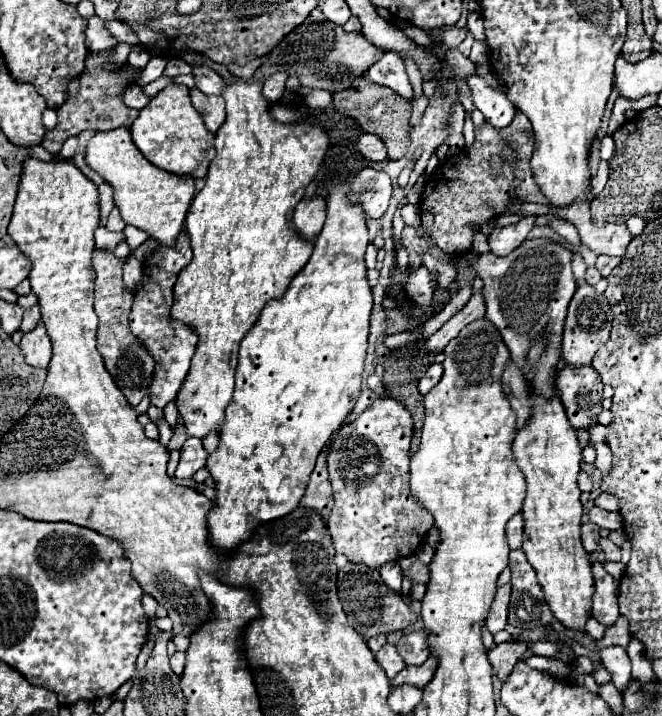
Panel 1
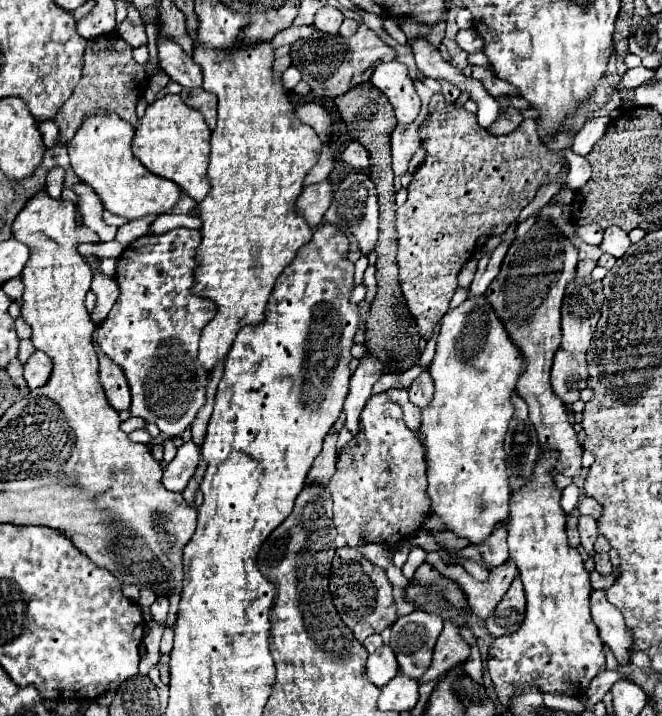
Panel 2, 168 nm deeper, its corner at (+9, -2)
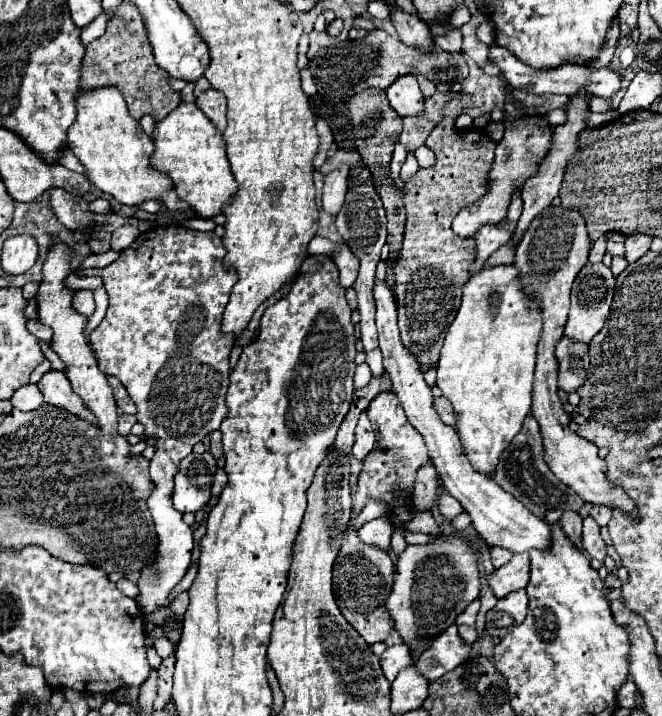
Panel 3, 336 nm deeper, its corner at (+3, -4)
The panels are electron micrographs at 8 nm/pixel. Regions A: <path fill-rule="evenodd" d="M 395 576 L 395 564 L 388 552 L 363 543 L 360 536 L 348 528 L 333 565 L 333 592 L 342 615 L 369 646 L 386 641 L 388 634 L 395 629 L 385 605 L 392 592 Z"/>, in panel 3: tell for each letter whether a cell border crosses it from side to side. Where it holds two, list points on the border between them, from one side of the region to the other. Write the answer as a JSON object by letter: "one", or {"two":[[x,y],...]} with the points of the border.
{"A":"one"}

